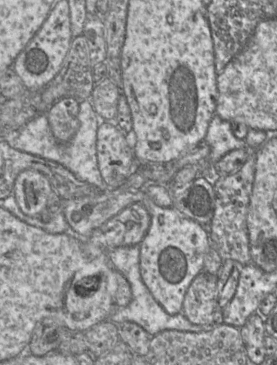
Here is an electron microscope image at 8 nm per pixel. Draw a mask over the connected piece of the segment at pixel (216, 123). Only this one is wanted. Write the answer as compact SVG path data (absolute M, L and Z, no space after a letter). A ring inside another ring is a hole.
M214 115L209 123L204 141L211 148L209 162L218 162L225 154L235 150L246 148L245 139L238 139L232 132L231 123Z

